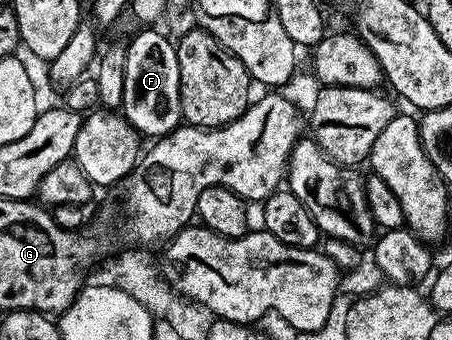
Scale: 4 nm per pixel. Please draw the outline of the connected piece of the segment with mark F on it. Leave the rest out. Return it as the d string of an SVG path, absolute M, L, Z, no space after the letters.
M143 29L135 40L127 43L125 61L125 93L121 114L140 136L162 137L180 126L183 110L179 104L179 66L175 43L167 40L159 29Z

